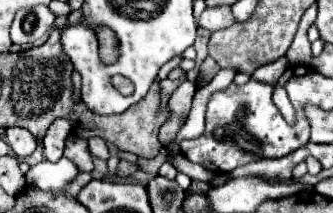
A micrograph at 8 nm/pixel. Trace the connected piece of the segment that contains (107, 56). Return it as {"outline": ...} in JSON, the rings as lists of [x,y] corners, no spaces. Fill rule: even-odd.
{"outline":[[[106,26],[97,30],[99,54],[104,64],[114,63],[118,59],[118,40],[115,33]]]}

